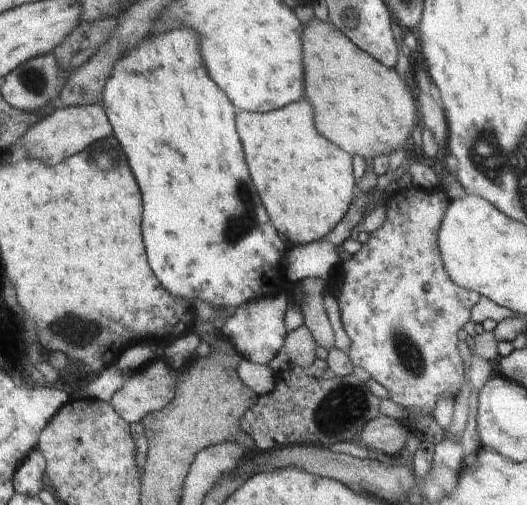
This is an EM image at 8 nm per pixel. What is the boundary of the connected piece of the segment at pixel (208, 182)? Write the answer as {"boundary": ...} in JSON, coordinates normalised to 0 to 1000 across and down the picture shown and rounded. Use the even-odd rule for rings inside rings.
{"boundary":[[[357,53],[304,69],[283,67],[268,89],[247,99],[220,123],[214,150],[203,160],[195,190],[194,210],[213,242],[216,269],[237,293],[237,301],[245,309],[245,325],[252,333],[252,345],[260,345],[260,360],[264,360],[271,392],[275,392],[273,477],[277,495],[283,495],[285,525],[306,562],[328,584],[361,594],[362,602],[374,598],[374,594],[385,594],[385,598],[397,600],[410,612],[452,612],[455,606],[488,592],[554,578],[564,564],[552,560],[539,535],[543,503],[552,487],[533,467],[524,448],[518,448],[516,432],[510,428],[490,376],[484,376],[478,345],[467,319],[463,283],[457,281],[448,251],[448,230],[459,218],[450,214],[448,206],[442,206],[433,186],[427,186],[417,170],[412,170],[412,164],[395,145],[385,109],[380,105],[380,69]]]}

